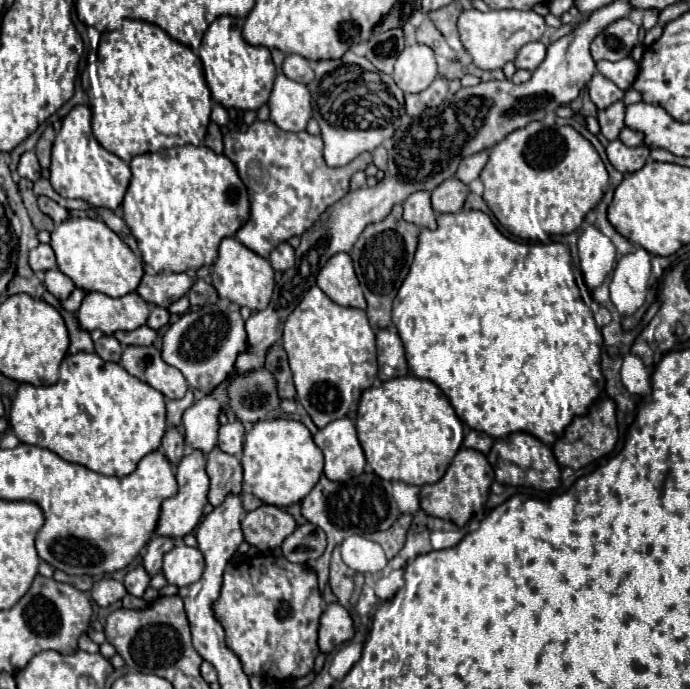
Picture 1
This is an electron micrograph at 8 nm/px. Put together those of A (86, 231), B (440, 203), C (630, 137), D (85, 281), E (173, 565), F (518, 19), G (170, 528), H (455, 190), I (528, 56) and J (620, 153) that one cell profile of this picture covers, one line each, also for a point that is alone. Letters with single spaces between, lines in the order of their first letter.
A D
B H
C
E
F
G
I
J

